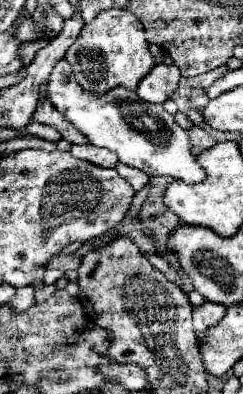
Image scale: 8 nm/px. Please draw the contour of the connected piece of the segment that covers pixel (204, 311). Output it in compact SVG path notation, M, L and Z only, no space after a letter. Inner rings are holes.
M204 300L200 306L192 306L192 318L194 318L194 330L202 338L206 328L212 324L218 324L226 312L226 306L220 306L218 302Z

